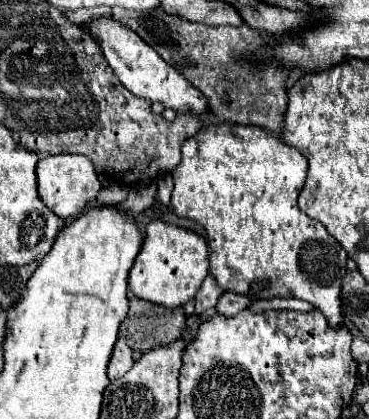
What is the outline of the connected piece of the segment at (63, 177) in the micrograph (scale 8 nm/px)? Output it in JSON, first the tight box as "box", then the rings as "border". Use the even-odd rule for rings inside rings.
{"box":[36,154,100,218],"border":[[[58,154],[38,162],[36,166],[38,176],[38,196],[40,200],[60,218],[70,218],[86,210],[88,204],[96,202],[100,192],[100,180],[92,166],[92,162],[80,154]]]}

